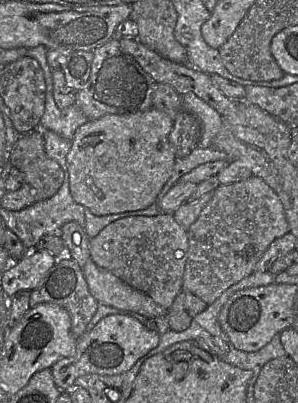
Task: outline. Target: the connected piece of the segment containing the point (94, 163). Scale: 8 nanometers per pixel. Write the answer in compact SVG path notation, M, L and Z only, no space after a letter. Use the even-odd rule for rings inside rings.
M155 107L129 114L106 114L81 125L75 132L67 155L70 193L74 201L88 208L96 216L139 211L157 203L157 197L169 180L177 160L169 141L175 114Z

